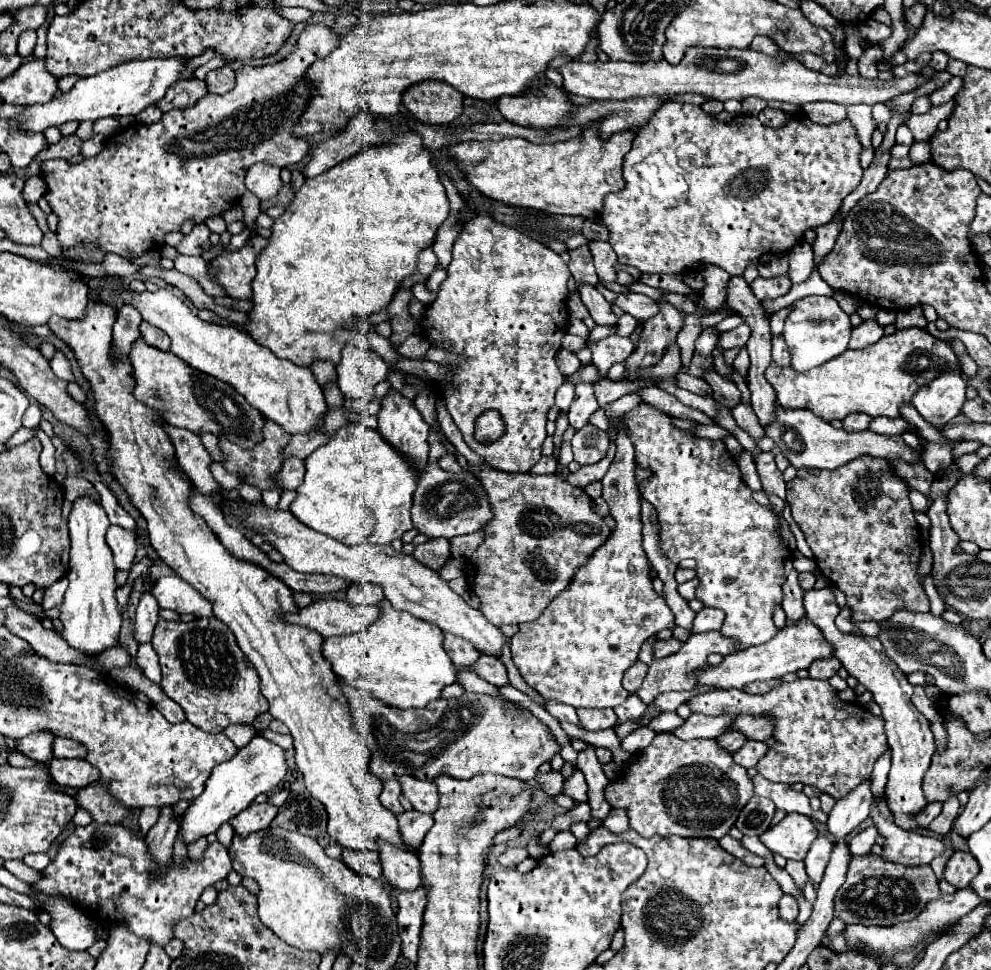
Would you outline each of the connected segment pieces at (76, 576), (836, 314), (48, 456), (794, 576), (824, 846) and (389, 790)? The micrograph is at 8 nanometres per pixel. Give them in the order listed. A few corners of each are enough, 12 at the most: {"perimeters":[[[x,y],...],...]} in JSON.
{"perimeters":[[[100,501],[72,503],[62,637],[118,645],[122,613]],[[832,297],[794,301],[782,335],[794,371],[848,349],[852,323]],[[40,427],[35,436],[43,446],[39,459],[44,472],[56,472],[55,447]],[[790,571],[782,609],[788,619],[802,619],[802,595],[798,571]],[[816,837],[804,863],[814,887],[820,883],[834,843]],[[384,781],[380,803],[394,815],[402,813],[400,783]]]}

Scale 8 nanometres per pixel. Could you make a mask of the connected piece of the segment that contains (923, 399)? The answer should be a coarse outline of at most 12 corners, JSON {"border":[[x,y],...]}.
{"border":[[956,371],[940,375],[912,399],[934,427],[960,413],[966,383]]}

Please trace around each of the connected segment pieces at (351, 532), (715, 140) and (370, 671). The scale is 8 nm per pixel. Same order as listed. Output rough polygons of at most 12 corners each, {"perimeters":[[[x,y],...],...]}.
{"perimeters":[[[348,423],[290,513],[346,545],[412,529],[418,469]],[[664,103],[602,221],[642,273],[742,275],[834,219],[850,119]],[[382,599],[324,639],[336,675],[392,707],[456,681],[444,633]]]}

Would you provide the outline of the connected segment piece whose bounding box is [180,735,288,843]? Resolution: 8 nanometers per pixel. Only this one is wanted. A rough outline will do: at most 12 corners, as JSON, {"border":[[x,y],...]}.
{"border":[[262,735],[212,769],[180,823],[216,833],[284,779],[284,749]]}

